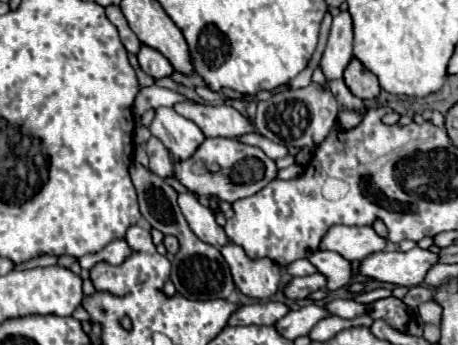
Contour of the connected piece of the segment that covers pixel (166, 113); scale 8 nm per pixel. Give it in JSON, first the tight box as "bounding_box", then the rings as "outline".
{"bounding_box":[148,107,204,161],"outline":[[[158,107],[148,129],[170,149],[176,161],[188,159],[204,141],[202,131],[192,121],[180,117],[172,107]]]}

